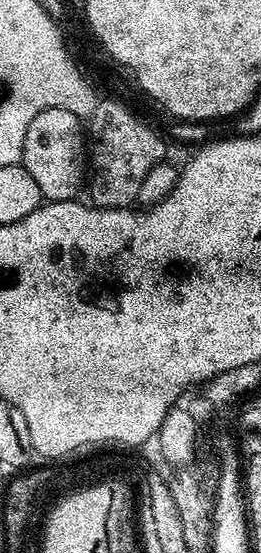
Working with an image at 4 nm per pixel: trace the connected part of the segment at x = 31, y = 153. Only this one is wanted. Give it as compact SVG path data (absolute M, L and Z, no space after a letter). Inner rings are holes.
M66 109L39 111L39 115L31 119L31 127L27 127L20 164L25 166L31 179L39 183L46 202L74 200L87 181L87 133L82 118Z

